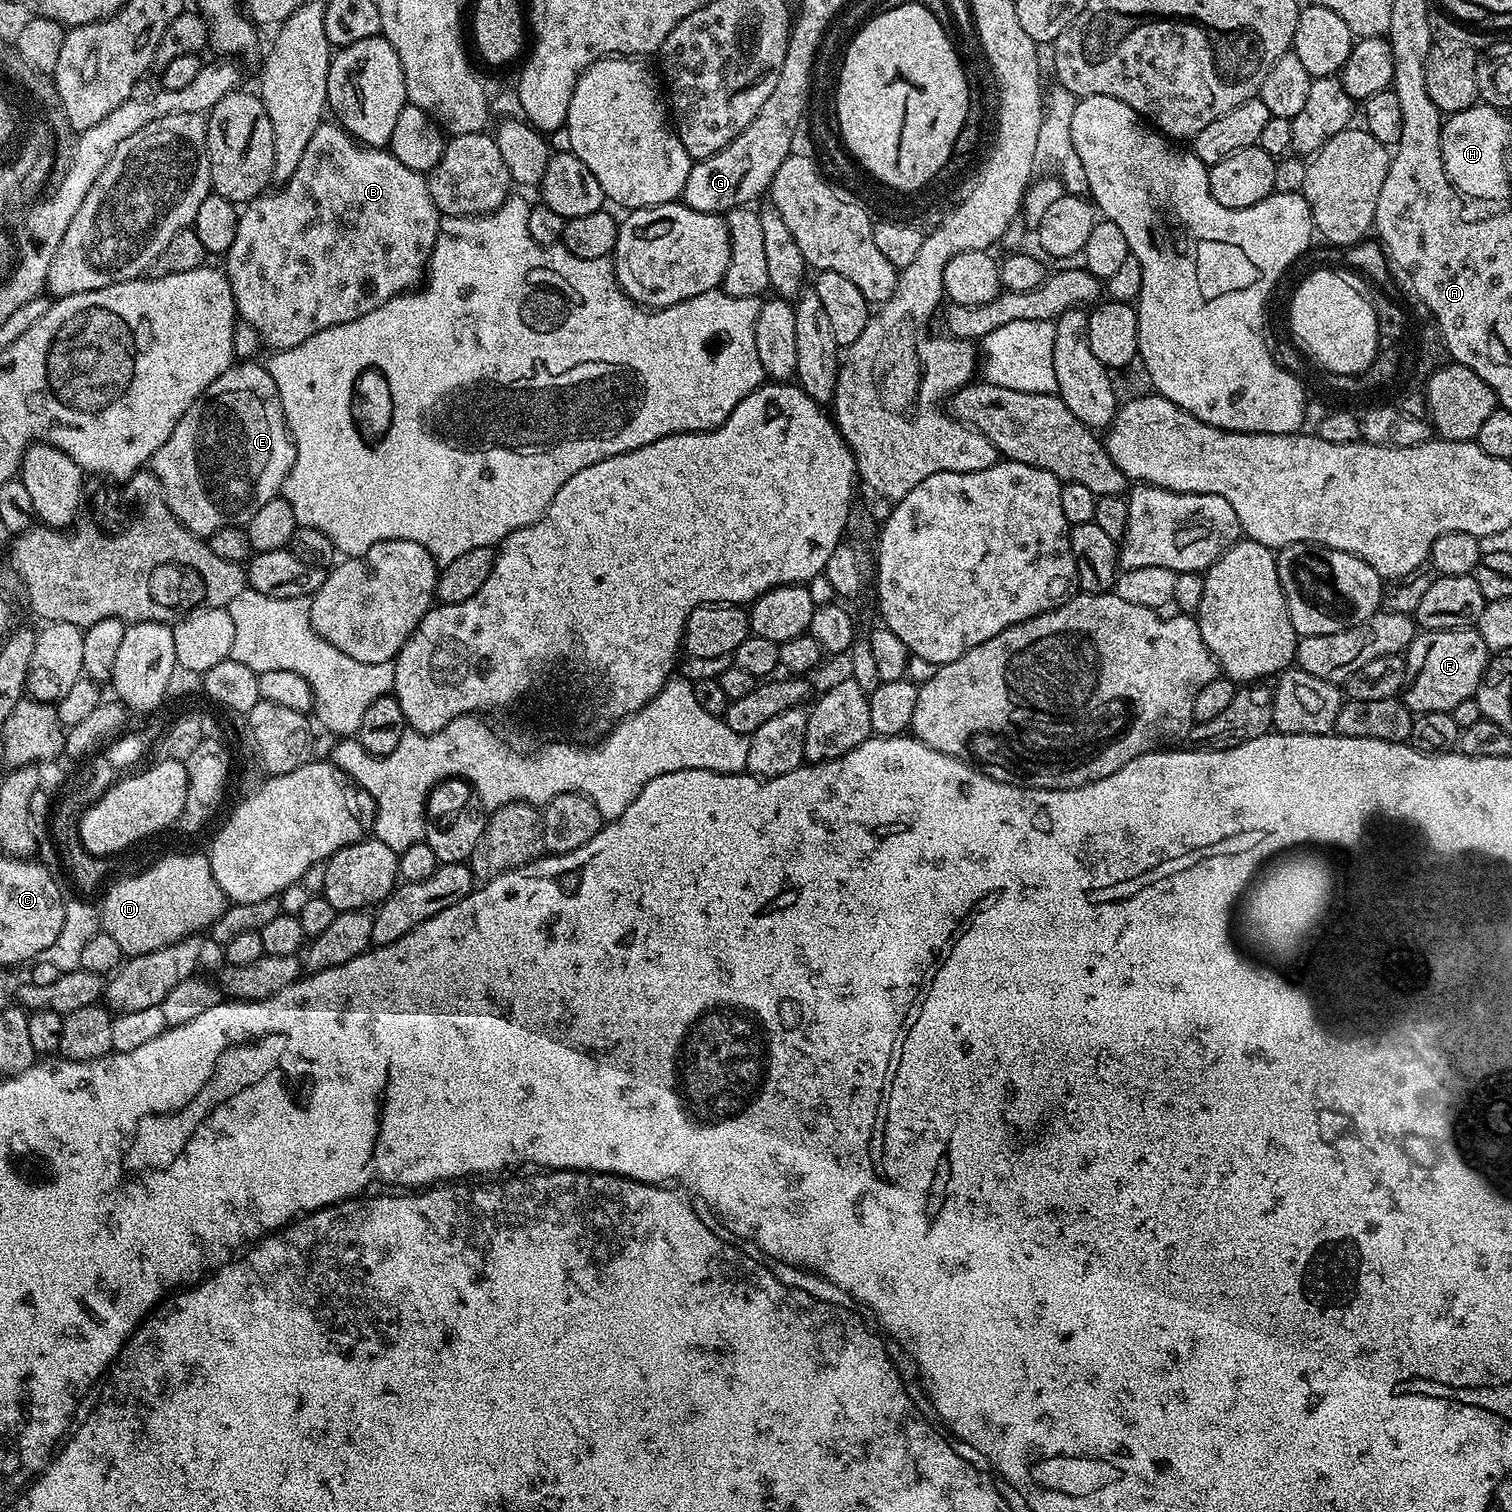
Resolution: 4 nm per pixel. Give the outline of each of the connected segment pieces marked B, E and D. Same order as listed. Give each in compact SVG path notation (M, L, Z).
M325 122L318 126L318 130L314 130L314 135L306 145L294 174L290 174L290 178L283 181L281 188L284 188L281 192L269 190L263 196L257 196L255 200L249 200L243 205L238 222L238 234L234 234L234 243L230 245L230 250L226 254L226 275L232 287L239 319L256 328L261 341L267 346L269 344L272 350L293 348L306 342L306 338L314 338L318 330L354 322L354 318L362 318L362 314L378 310L382 302L390 302L390 298L413 291L425 279L428 259L434 250L442 214L434 206L434 198L430 198L430 186L425 173L410 170L410 166L402 166L402 162L398 162L398 158L394 158L391 151L361 146L340 127L339 123Z
M233 363L232 367L225 370L217 380L210 382L208 389L189 406L186 414L182 414L178 426L174 426L174 434L170 434L170 438L166 438L166 442L162 442L162 446L154 453L150 461L151 475L155 476L156 481L160 483L166 506L170 508L174 518L178 518L178 522L182 522L182 526L186 526L186 530L190 530L195 536L207 538L210 534L214 534L214 530L222 530L227 524L247 525L248 520L254 518L254 514L258 514L258 510L262 510L262 506L266 506L266 502L281 495L284 479L290 474L296 461L296 445L292 443L288 423L284 420L282 402L278 398L278 386L274 386L274 378L270 378L267 367L263 363L256 363Z
M176 852L173 856L164 856L156 860L145 872L137 876L128 876L117 884L107 885L108 893L104 901L99 901L100 927L103 932L110 934L114 942L118 942L121 953L125 957L150 954L154 950L162 950L162 946L170 946L188 936L195 936L211 929L212 923L224 913L226 897L224 891L212 873L212 867L207 855L200 852Z

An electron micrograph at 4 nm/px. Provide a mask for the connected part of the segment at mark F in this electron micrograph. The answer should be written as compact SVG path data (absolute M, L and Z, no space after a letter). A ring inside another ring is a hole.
M1475 627L1458 630L1421 631L1404 656L1404 705L1414 714L1450 712L1458 702L1475 697L1484 671L1488 669L1490 653L1486 642Z

